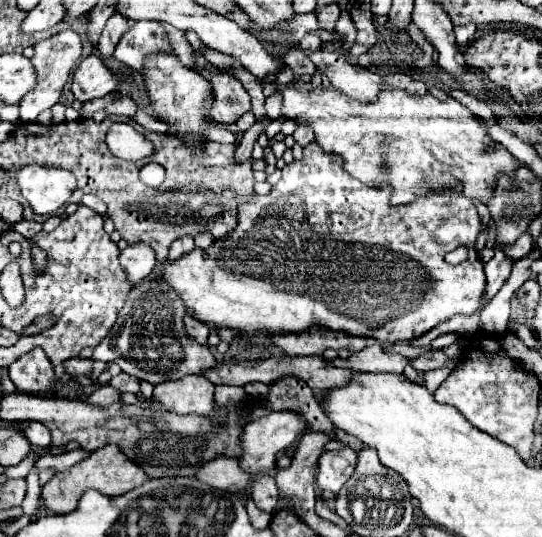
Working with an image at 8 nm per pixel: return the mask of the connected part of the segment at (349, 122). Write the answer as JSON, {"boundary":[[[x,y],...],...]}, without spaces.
{"boundary":[[[309,83],[303,87],[277,85],[275,91],[283,97],[281,113],[311,125],[323,151],[341,155],[343,167],[355,179],[365,185],[389,183],[393,187],[391,205],[411,203],[427,191],[449,187],[453,181],[461,181],[467,197],[487,203],[495,181],[503,175],[515,181],[515,169],[525,165],[501,145],[487,153],[485,145],[493,143],[487,129],[477,123],[475,113],[453,97],[439,101],[431,93],[415,97],[401,89],[383,87],[375,103],[361,105],[333,87],[311,89]]]}

